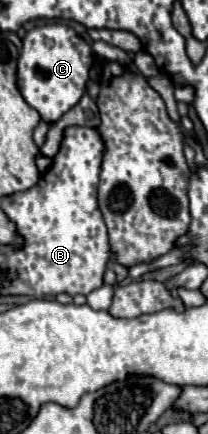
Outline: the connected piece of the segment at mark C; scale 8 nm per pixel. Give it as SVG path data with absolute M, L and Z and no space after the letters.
M46 25L36 27L26 33L18 59L18 85L22 97L32 105L46 123L56 123L68 109L72 109L88 81L88 71L94 63L94 53L86 41L82 41L76 31L68 25Z

